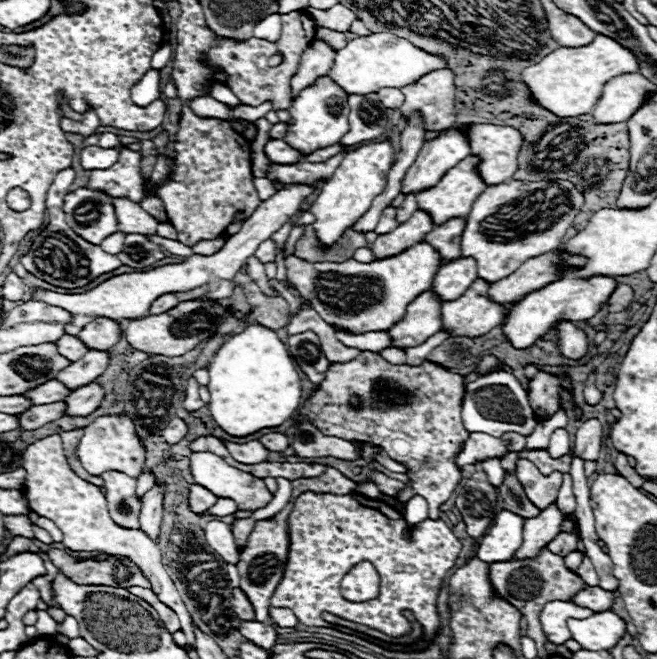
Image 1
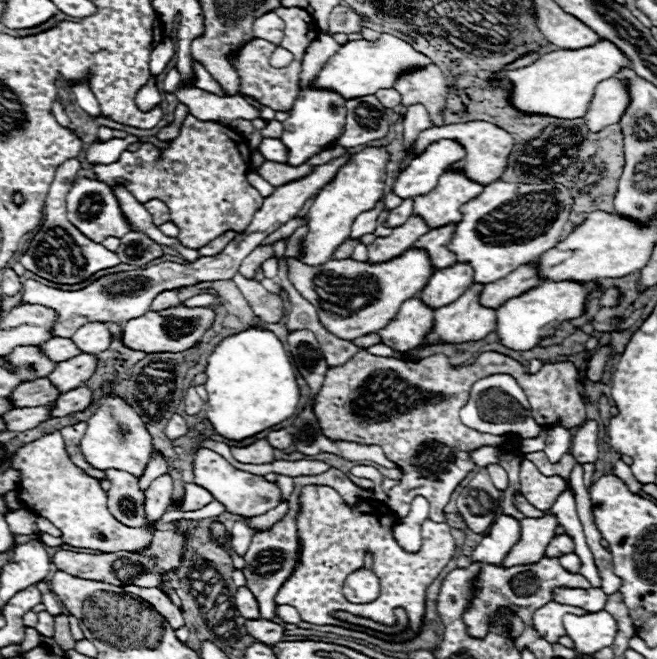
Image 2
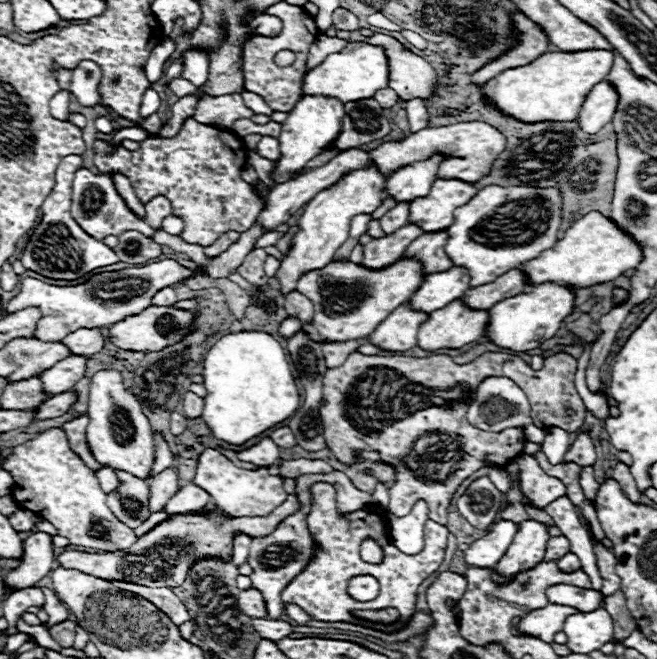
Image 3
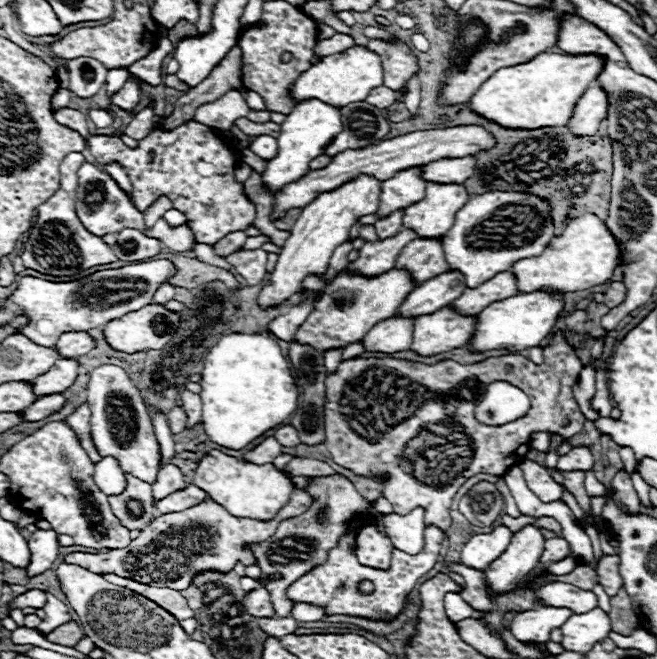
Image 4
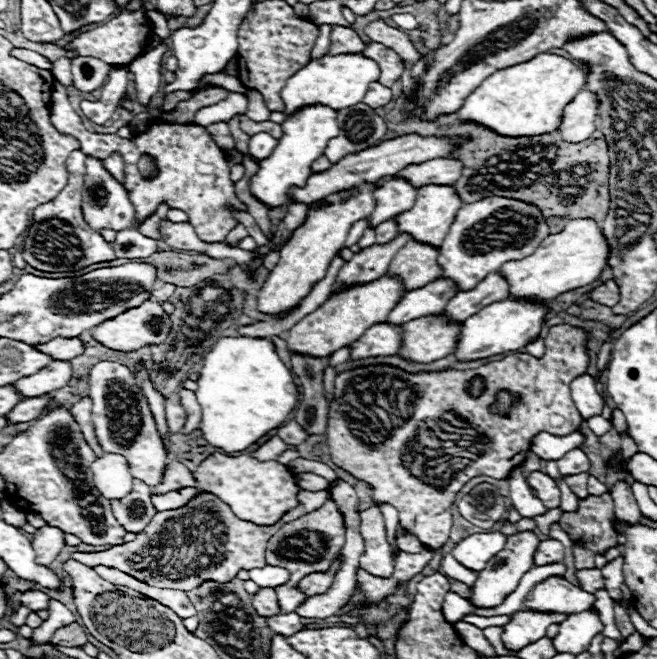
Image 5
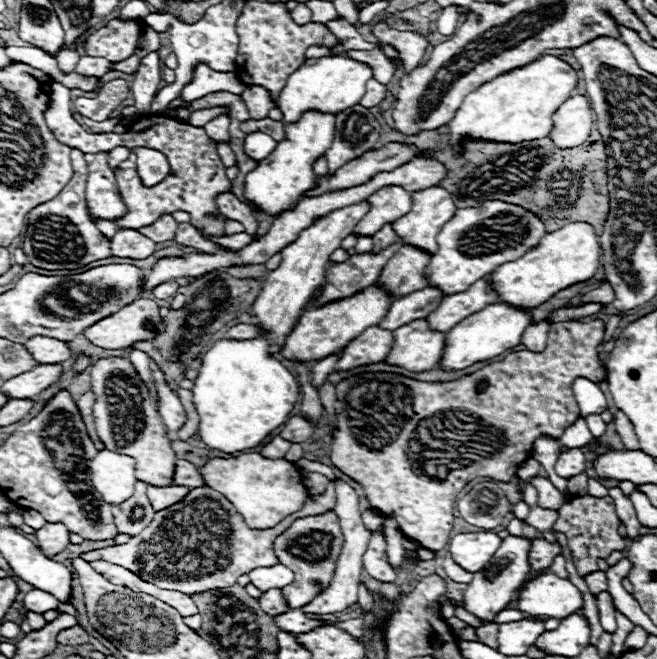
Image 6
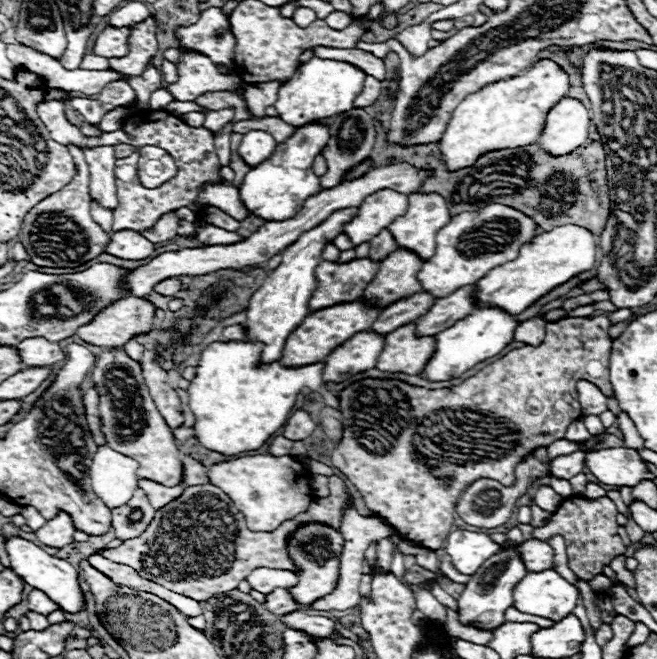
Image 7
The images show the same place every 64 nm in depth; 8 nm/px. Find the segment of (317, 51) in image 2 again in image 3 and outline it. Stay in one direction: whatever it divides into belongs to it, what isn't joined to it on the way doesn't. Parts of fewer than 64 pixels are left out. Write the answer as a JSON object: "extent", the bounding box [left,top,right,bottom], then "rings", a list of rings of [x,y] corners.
{"extent":[306,34,348,72],"rings":[[[318,34],[318,38],[312,42],[310,46],[310,54],[308,54],[308,60],[306,60],[306,70],[310,72],[310,68],[318,66],[318,62],[322,62],[326,56],[342,50],[348,42],[346,40],[340,40],[340,38],[330,38],[326,34]]]}

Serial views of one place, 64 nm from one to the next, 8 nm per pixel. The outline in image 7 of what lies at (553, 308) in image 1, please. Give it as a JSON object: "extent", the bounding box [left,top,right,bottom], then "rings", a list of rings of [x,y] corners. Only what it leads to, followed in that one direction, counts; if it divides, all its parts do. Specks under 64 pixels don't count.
{"extent":[422,306,520,380],"rings":[[[486,306],[486,308],[474,310],[464,320],[458,320],[452,328],[436,334],[438,346],[422,376],[426,376],[428,380],[448,380],[448,378],[460,376],[462,372],[470,370],[474,364],[500,354],[510,342],[514,342],[514,330],[518,326],[520,322],[516,322],[514,316],[502,308]]]}

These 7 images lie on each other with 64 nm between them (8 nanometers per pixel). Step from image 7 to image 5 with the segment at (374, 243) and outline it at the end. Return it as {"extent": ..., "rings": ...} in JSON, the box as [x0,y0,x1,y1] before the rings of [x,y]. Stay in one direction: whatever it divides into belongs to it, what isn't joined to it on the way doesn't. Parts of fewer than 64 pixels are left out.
{"extent":[376,218,400,244],"rings":[[[396,218],[386,220],[386,222],[382,222],[382,224],[376,226],[376,244],[386,244],[386,242],[390,242],[392,238],[396,238],[398,234],[400,234],[400,232],[398,232],[398,222],[396,222]]]}

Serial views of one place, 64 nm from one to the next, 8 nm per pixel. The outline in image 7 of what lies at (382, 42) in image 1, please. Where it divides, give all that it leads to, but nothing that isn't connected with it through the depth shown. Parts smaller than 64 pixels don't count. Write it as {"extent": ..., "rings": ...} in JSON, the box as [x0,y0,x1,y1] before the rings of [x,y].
{"extent":[274,58,364,126],"rings":[[[310,58],[284,86],[280,86],[274,108],[278,110],[278,116],[290,126],[304,126],[310,120],[324,120],[354,108],[354,98],[362,92],[364,80],[364,70],[348,62]]]}

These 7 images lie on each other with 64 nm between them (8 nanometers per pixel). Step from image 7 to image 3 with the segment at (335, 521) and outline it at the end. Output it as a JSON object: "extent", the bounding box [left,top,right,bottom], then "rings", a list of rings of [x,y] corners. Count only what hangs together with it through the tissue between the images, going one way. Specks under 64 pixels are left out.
{"extent":[56,494,298,586],"rings":[[[294,494],[282,502],[282,506],[274,508],[270,516],[266,518],[252,518],[252,516],[242,516],[242,518],[232,518],[232,520],[222,520],[218,512],[212,512],[208,516],[198,516],[198,514],[184,514],[184,516],[172,516],[170,520],[158,524],[154,530],[148,534],[140,536],[140,540],[128,548],[128,550],[116,550],[116,552],[102,552],[102,554],[88,554],[88,552],[62,552],[56,556],[60,566],[66,566],[68,570],[82,570],[84,574],[104,578],[104,580],[122,580],[122,582],[134,582],[142,586],[182,586],[186,572],[192,564],[194,558],[202,556],[216,556],[216,558],[228,558],[232,554],[232,538],[234,532],[240,530],[248,536],[266,536],[274,532],[274,528],[292,512],[298,510],[298,502]]]}

